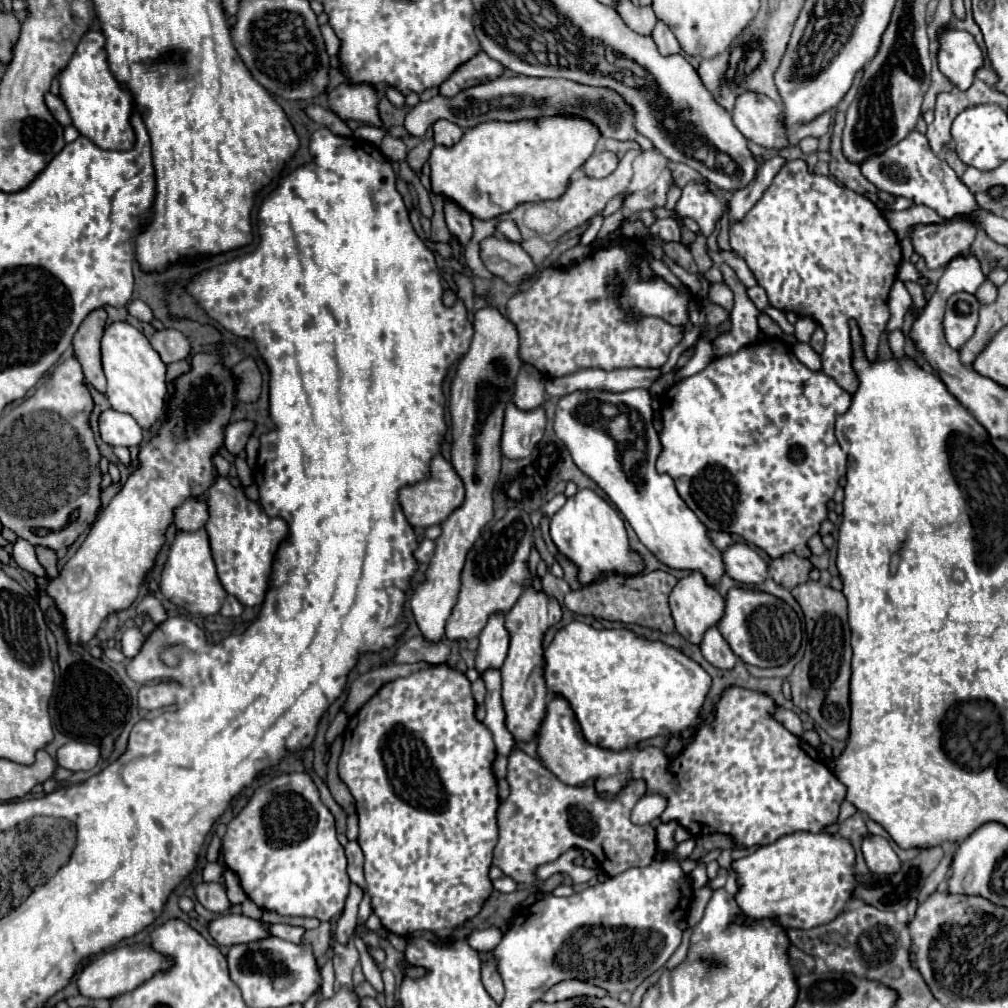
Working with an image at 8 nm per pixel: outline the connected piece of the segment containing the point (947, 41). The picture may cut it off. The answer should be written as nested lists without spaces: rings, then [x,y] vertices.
[[[944,26],[938,34],[938,68],[940,72],[960,90],[966,90],[972,80],[974,80],[974,72],[982,66],[982,50],[978,48],[978,44],[974,42],[974,38],[966,32],[966,30],[958,30],[952,26]]]

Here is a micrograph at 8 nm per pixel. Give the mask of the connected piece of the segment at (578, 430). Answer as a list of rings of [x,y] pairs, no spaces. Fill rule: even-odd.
[[[648,390],[626,392],[572,392],[560,398],[554,416],[554,432],[566,444],[574,464],[590,476],[616,504],[616,508],[630,522],[640,542],[668,568],[702,572],[708,584],[718,586],[726,574],[722,552],[712,544],[706,526],[694,516],[674,488],[674,480],[656,470],[656,458],[660,454],[658,432],[652,426],[652,408]]]

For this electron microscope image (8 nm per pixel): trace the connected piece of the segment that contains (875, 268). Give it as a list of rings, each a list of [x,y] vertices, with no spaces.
[[[792,160],[782,166],[770,188],[744,216],[744,220],[732,224],[730,246],[746,260],[758,286],[766,290],[774,308],[794,312],[798,318],[808,316],[824,328],[826,346],[822,352],[822,372],[832,376],[846,392],[854,394],[858,390],[858,376],[852,368],[854,348],[850,344],[850,320],[856,320],[862,332],[866,358],[876,360],[880,336],[890,318],[888,294],[902,262],[900,242],[880,208],[866,196],[844,188],[830,176],[808,172],[804,160]]]

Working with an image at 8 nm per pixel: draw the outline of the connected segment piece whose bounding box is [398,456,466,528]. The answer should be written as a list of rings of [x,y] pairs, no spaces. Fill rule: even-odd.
[[[436,456],[432,460],[430,468],[432,468],[432,476],[428,480],[402,488],[400,496],[398,496],[398,500],[402,504],[402,510],[404,510],[408,522],[414,528],[428,528],[428,526],[434,526],[434,524],[442,524],[456,508],[462,506],[464,496],[466,496],[466,488],[462,484],[462,478],[458,476],[454,466],[446,458]]]

